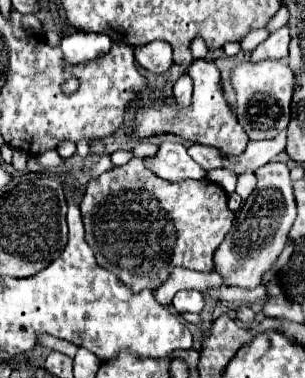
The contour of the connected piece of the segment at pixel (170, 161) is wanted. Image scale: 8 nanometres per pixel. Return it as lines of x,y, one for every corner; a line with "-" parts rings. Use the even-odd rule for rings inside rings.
165,141
159,145
151,161
153,171
169,181
185,181
185,179
205,179
205,171
191,159
187,147
183,143

